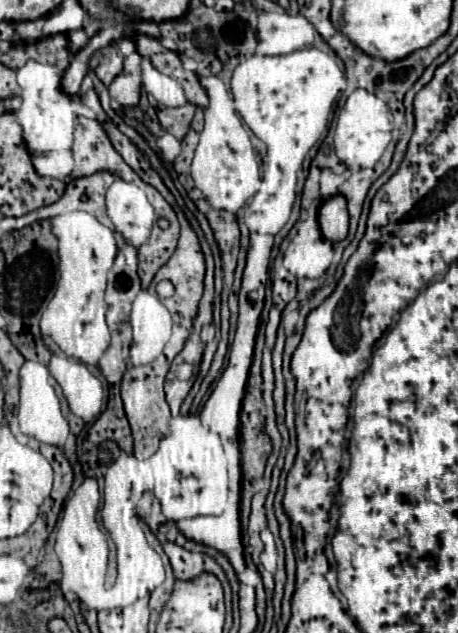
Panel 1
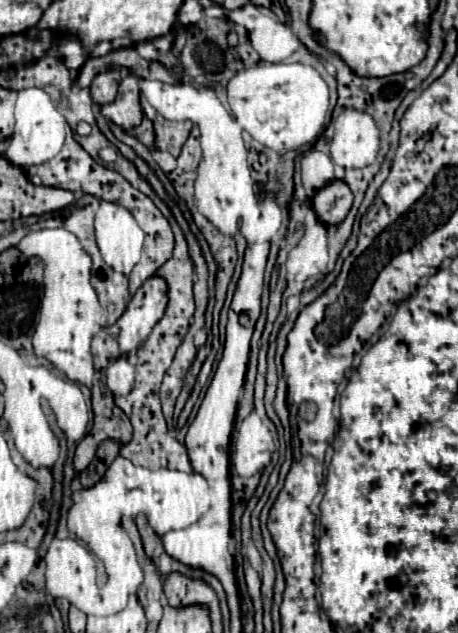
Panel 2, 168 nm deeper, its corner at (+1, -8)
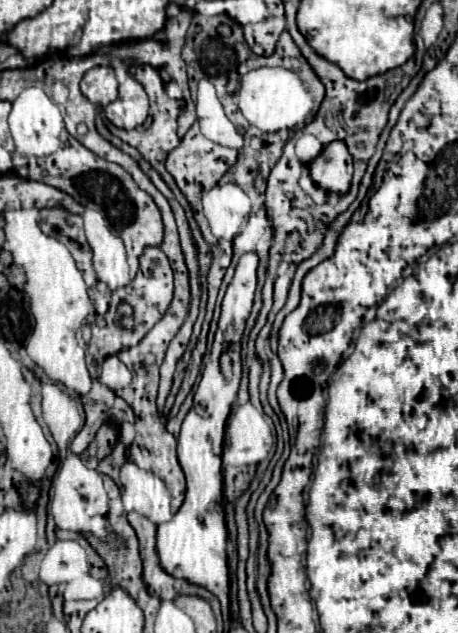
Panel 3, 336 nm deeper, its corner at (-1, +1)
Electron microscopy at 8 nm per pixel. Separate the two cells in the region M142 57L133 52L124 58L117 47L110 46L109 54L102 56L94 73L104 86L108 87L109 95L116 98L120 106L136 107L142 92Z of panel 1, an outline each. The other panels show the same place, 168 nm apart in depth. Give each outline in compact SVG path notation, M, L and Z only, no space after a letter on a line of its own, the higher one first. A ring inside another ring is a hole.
M110 46L109 54L102 56L99 65L94 69L94 73L101 80L104 86L109 86L116 76L121 73L123 68L124 57L117 47Z
M133 52L124 58L121 73L109 84L108 90L111 97L116 98L120 106L136 107L142 92L142 57L138 52Z

